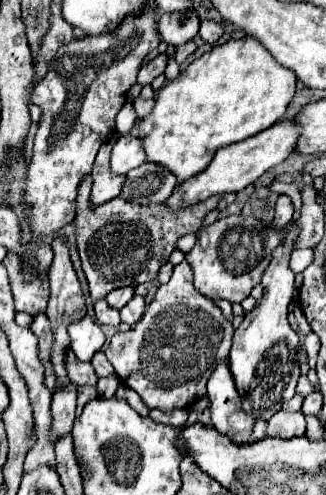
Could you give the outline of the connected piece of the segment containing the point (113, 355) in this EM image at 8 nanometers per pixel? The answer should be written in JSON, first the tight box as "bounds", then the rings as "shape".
{"bounds":[106,260,232,412],"shape":[[[182,260],[178,266],[174,266],[170,282],[156,290],[142,320],[130,332],[118,332],[110,340],[110,346],[106,348],[106,358],[114,366],[114,372],[120,378],[120,382],[136,390],[148,408],[160,408],[168,412],[174,408],[188,408],[206,394],[206,382],[210,374],[216,370],[218,362],[226,358],[232,334],[232,322],[228,322],[222,316],[220,308],[194,290],[190,278],[190,264]]]}

